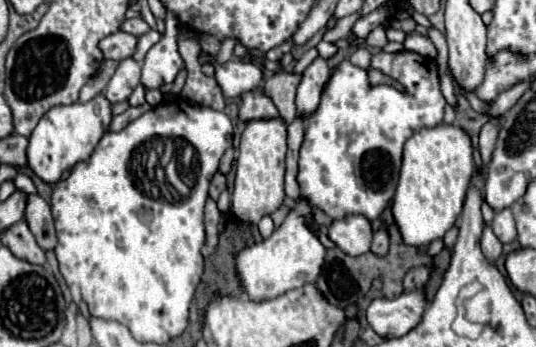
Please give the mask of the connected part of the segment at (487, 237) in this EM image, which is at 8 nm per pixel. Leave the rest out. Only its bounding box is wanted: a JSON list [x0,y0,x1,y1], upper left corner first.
[481,224,503,262]

